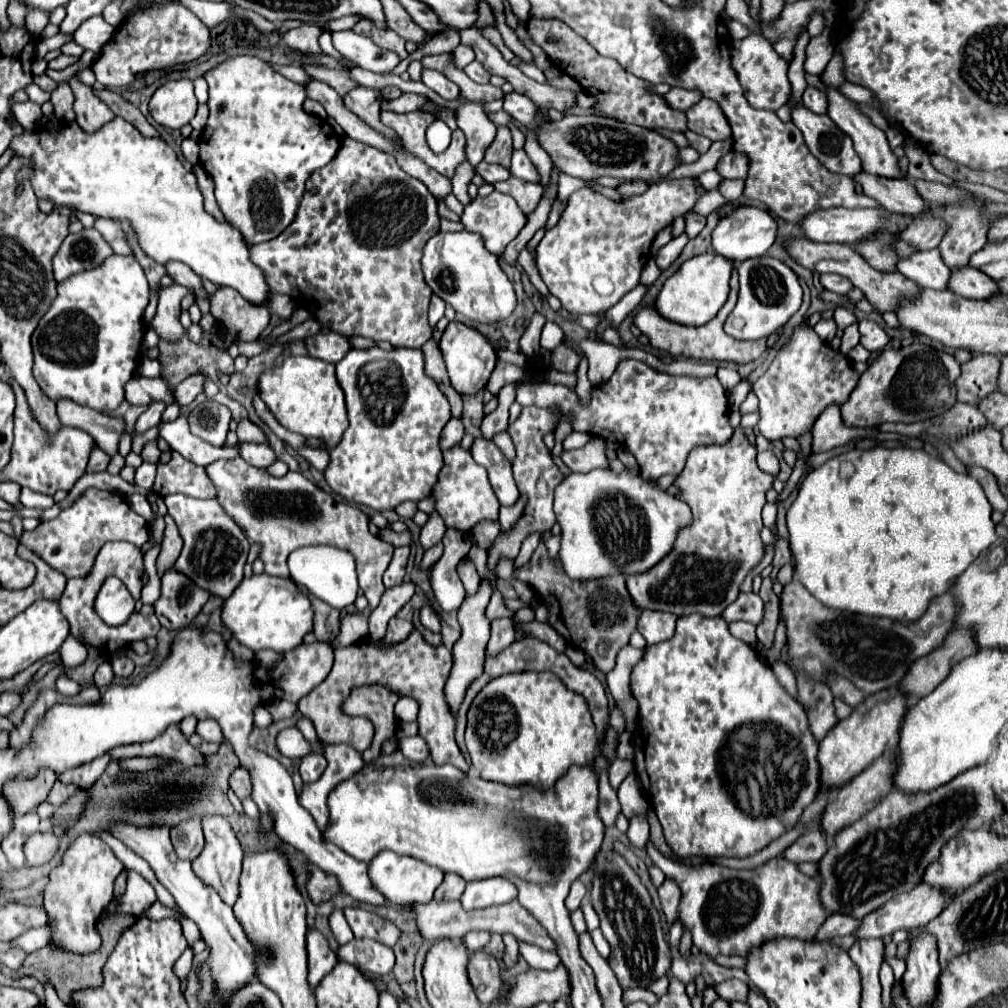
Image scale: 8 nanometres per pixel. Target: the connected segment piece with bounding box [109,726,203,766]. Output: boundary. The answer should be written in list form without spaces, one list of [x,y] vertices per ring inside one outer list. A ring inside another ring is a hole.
[[[179,726],[167,728],[161,736],[157,736],[157,740],[151,740],[151,744],[133,744],[125,748],[115,748],[113,752],[109,752],[109,756],[119,760],[133,758],[133,756],[163,756],[163,758],[181,760],[185,766],[203,762],[203,754],[187,742]]]

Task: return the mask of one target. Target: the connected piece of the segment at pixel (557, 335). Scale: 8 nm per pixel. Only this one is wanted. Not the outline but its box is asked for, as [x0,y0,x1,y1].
[541,322,563,350]

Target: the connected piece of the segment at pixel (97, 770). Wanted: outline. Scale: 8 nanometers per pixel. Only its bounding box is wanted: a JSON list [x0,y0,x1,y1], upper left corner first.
[59,756,109,788]

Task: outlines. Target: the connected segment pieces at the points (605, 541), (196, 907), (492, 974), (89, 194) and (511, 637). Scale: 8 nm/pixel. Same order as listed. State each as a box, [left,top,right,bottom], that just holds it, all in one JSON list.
[[555,468,693,582],[113,822,255,1004],[467,952,503,1006],[11,118,271,306],[487,618,515,656]]

